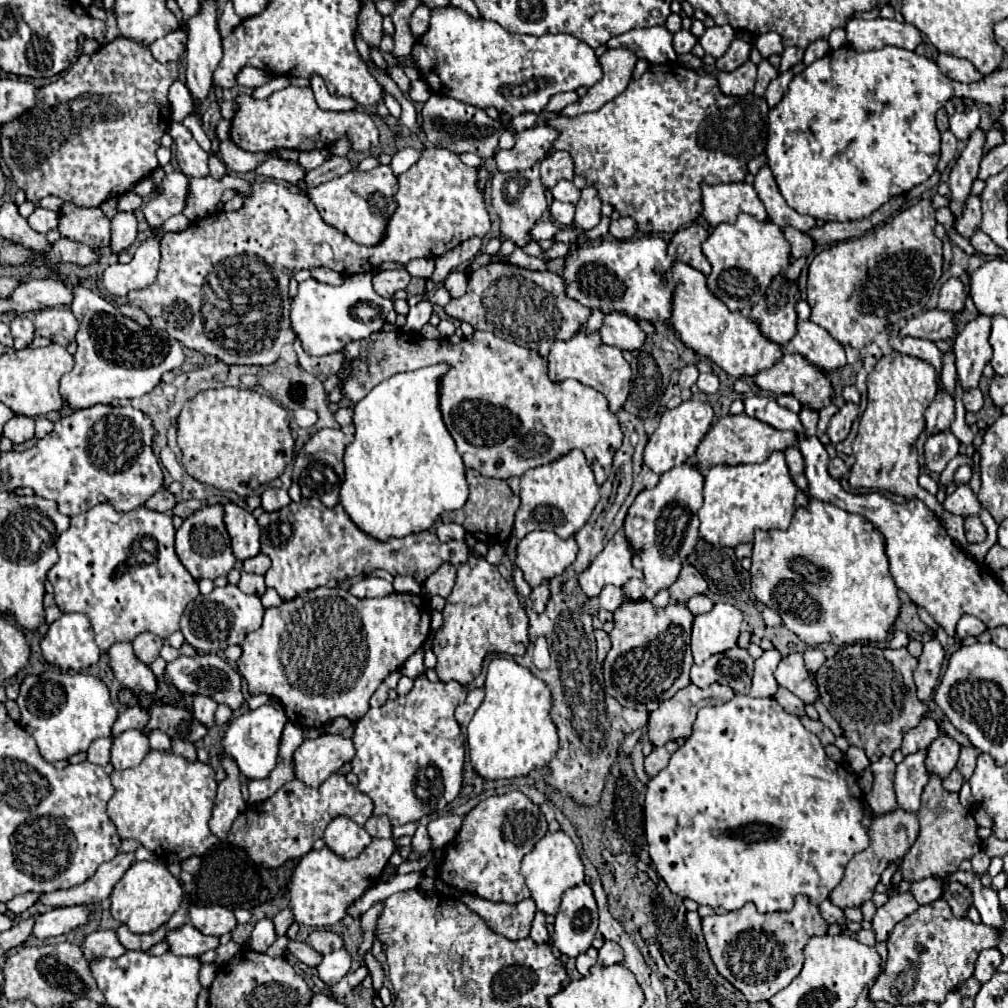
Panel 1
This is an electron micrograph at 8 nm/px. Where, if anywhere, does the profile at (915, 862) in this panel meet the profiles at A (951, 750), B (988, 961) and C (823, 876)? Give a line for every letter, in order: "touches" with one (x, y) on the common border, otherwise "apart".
A: touches (938, 774)
B: apart
C: apart

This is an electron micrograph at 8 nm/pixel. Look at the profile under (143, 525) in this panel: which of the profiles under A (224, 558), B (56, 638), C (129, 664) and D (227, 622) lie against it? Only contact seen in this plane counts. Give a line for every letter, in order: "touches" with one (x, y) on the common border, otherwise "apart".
A: touches (181, 561)
B: touches (90, 626)
C: touches (117, 641)
D: touches (184, 609)

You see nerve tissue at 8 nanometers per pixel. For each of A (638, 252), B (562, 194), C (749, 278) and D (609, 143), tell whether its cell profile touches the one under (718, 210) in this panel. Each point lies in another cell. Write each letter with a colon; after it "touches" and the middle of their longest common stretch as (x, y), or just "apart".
A: apart
B: apart
C: touches (738, 215)
D: touches (713, 183)

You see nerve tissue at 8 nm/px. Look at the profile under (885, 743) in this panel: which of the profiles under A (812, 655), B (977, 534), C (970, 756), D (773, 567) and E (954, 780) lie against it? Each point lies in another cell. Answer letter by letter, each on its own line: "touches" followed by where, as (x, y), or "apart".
A: touches (821, 664)
B: apart
C: apart
D: touches (853, 643)
E: apart

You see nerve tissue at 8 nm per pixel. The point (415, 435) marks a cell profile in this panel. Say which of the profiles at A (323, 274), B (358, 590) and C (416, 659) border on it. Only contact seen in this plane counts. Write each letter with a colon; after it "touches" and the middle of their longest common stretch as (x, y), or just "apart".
A: apart
B: apart
C: apart

